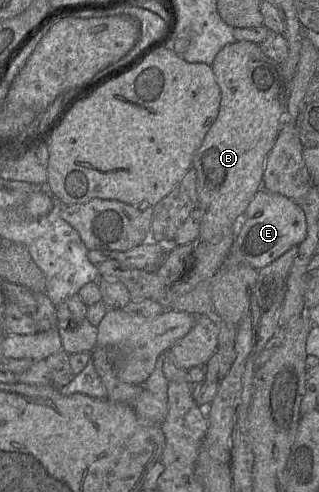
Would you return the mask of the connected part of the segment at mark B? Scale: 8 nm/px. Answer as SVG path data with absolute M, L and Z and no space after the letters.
M236 41L226 45L216 55L211 68L221 90L219 114L192 161L197 173L197 208L203 212L199 240L207 242L224 229L237 227L255 194L262 189L266 159L284 120L288 96L288 81L281 64L266 56L255 43Z

